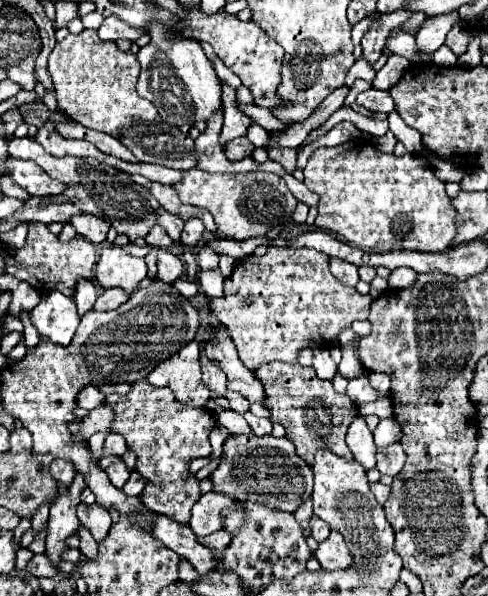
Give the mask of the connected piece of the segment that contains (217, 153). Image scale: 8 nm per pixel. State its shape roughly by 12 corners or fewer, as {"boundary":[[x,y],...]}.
{"boundary":[[223,110],[195,140],[197,168],[207,172],[267,170],[251,158],[231,162],[219,146]]}

